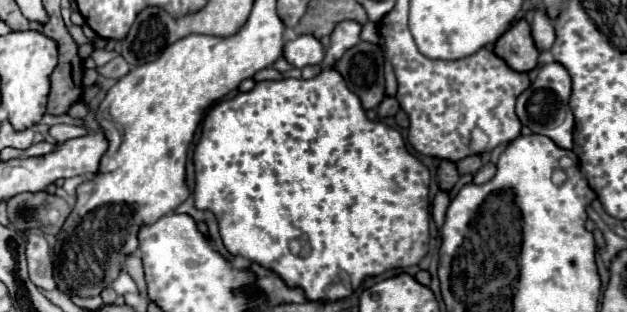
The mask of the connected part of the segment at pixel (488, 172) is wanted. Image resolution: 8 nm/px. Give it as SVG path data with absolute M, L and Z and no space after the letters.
M486 163L486 165L474 175L474 183L476 183L476 185L486 183L486 181L490 181L490 179L494 177L494 173L496 173L496 165L494 165L494 163Z

